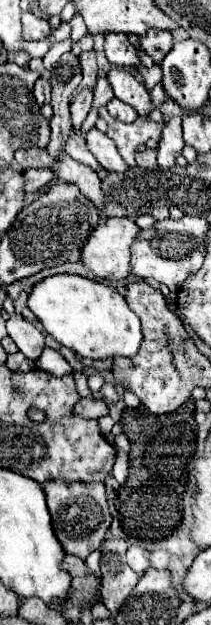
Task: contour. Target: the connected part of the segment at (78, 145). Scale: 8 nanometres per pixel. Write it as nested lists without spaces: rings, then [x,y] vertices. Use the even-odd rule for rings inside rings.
[[[78,131],[70,135],[70,139],[68,139],[68,143],[66,143],[66,153],[68,153],[70,157],[74,157],[76,161],[88,165],[88,167],[94,169],[94,171],[102,169],[102,165],[100,165],[98,159],[92,155],[92,151],[86,147],[86,141],[84,141],[84,137],[82,137]]]

